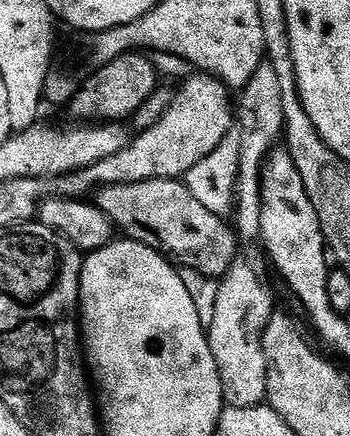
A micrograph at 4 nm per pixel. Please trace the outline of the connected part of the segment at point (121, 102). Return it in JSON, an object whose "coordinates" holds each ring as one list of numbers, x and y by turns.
{"coordinates":[[140,51,125,52,98,67,94,76,87,77,85,84,83,80,73,95,71,111,77,115,76,119,81,122,125,122,132,118,159,86,157,68,148,58]]}

